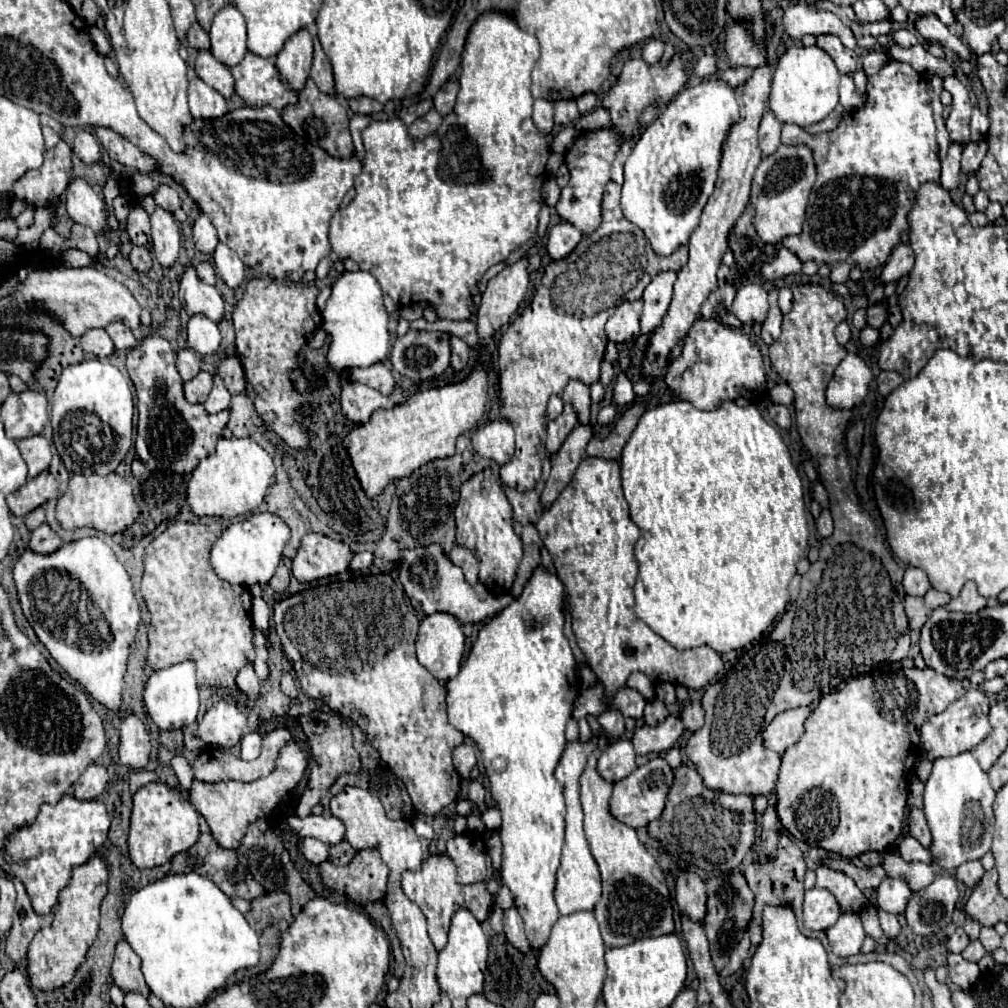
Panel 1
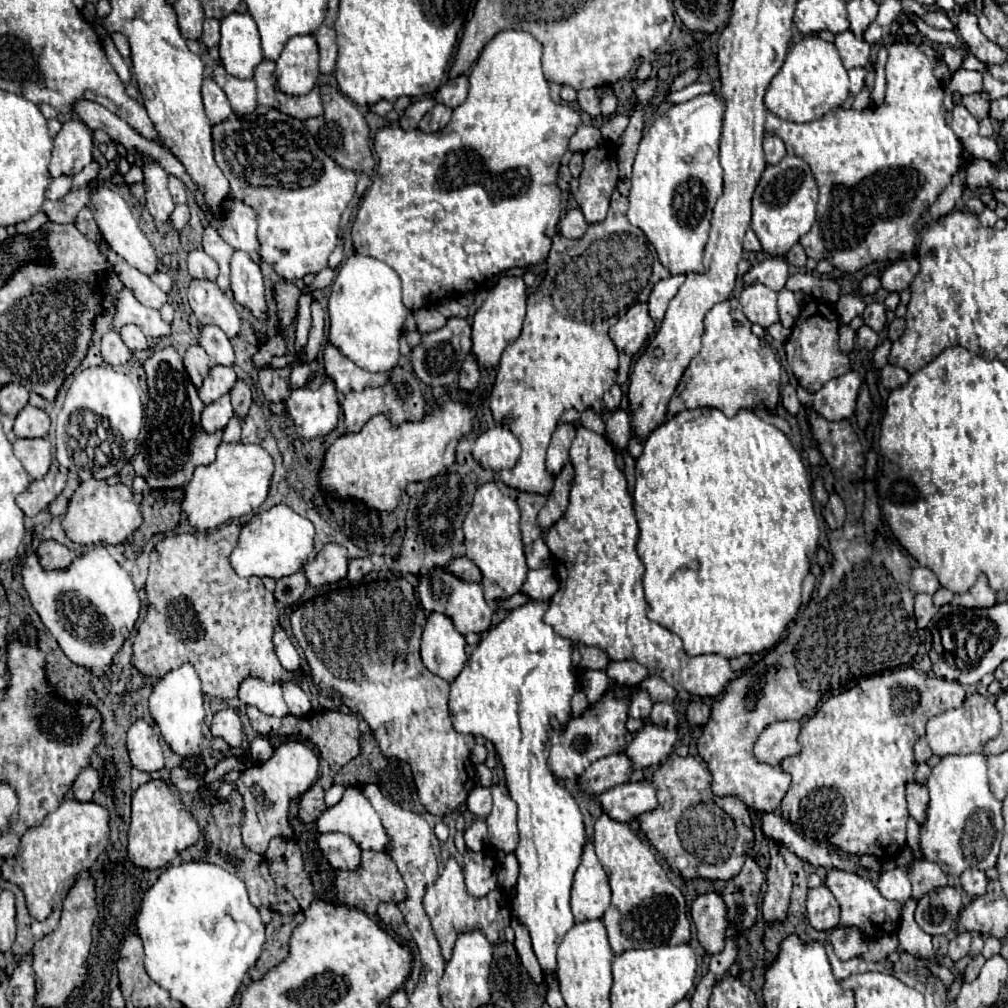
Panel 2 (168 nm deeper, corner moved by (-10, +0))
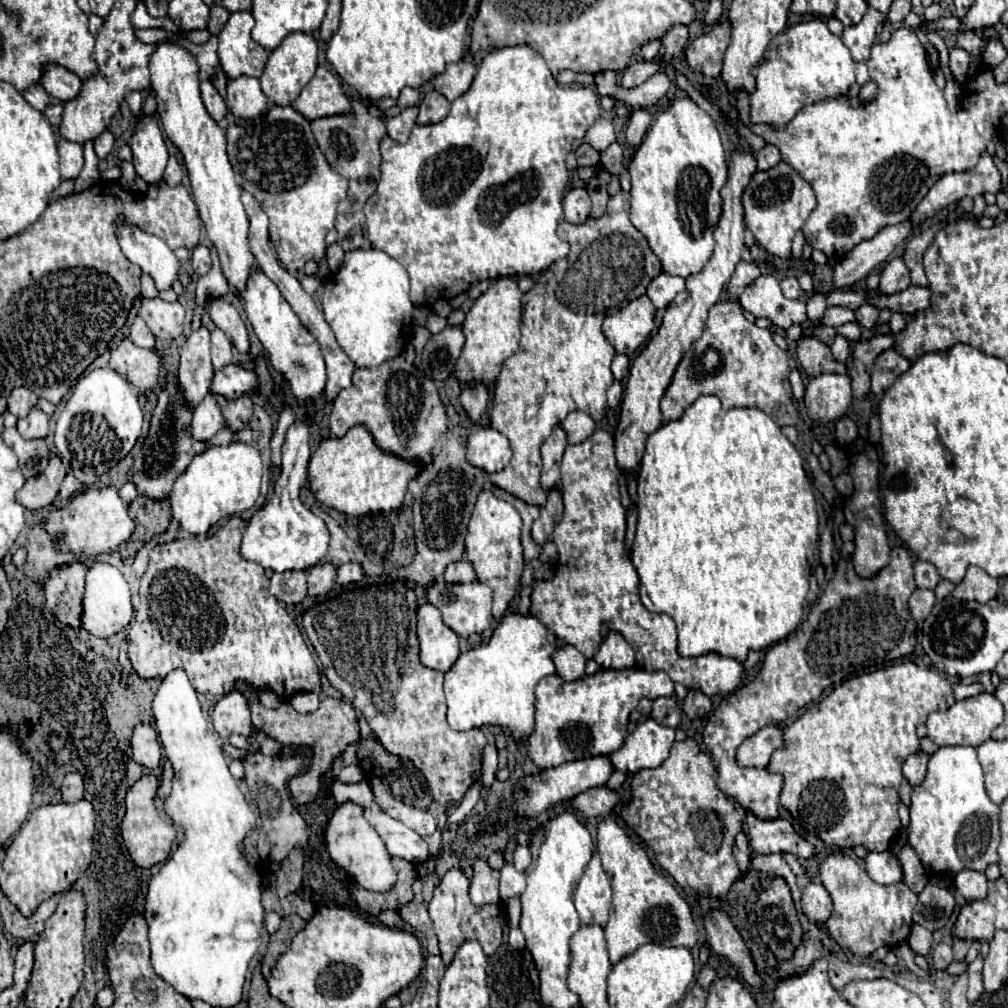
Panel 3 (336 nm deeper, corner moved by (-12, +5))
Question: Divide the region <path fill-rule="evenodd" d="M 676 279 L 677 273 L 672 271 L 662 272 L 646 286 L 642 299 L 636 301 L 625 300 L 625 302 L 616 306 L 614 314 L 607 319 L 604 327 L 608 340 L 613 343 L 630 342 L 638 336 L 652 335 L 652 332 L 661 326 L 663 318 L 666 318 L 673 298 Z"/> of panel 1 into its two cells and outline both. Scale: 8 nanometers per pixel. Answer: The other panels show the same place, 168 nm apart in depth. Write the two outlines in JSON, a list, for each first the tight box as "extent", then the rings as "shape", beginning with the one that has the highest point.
[{"extent":[638,271,677,336],"shape":[[[672,271],[662,272],[646,286],[642,295],[638,336],[652,335],[652,332],[661,326],[673,298],[676,279],[677,273]]]},{"extent":[604,299,642,343],"shape":[[[642,299],[625,300],[616,306],[614,314],[607,319],[604,327],[608,340],[613,343],[630,342],[638,337],[641,311]]]}]

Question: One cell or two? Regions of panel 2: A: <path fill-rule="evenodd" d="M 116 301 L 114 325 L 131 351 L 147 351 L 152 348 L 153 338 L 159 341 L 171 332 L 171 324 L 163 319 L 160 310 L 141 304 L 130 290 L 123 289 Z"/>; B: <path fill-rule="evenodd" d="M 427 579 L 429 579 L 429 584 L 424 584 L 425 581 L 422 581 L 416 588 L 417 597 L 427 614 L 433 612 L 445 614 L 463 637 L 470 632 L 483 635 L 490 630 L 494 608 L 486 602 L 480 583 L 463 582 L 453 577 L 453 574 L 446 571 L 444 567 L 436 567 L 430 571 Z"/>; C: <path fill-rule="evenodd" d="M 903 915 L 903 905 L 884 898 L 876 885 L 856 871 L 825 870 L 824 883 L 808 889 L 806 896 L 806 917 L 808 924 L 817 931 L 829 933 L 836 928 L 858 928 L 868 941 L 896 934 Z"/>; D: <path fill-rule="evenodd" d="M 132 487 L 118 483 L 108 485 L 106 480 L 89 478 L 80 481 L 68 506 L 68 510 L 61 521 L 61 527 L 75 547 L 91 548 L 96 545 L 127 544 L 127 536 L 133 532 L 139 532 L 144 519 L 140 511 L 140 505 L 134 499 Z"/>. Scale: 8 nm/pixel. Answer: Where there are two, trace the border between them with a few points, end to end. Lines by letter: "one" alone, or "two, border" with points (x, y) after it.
A: two, border (118, 331), (126, 323), (133, 323), (149, 341)
B: one
C: two, border (824, 883), (839, 906), (839, 919), (836, 927)
D: one

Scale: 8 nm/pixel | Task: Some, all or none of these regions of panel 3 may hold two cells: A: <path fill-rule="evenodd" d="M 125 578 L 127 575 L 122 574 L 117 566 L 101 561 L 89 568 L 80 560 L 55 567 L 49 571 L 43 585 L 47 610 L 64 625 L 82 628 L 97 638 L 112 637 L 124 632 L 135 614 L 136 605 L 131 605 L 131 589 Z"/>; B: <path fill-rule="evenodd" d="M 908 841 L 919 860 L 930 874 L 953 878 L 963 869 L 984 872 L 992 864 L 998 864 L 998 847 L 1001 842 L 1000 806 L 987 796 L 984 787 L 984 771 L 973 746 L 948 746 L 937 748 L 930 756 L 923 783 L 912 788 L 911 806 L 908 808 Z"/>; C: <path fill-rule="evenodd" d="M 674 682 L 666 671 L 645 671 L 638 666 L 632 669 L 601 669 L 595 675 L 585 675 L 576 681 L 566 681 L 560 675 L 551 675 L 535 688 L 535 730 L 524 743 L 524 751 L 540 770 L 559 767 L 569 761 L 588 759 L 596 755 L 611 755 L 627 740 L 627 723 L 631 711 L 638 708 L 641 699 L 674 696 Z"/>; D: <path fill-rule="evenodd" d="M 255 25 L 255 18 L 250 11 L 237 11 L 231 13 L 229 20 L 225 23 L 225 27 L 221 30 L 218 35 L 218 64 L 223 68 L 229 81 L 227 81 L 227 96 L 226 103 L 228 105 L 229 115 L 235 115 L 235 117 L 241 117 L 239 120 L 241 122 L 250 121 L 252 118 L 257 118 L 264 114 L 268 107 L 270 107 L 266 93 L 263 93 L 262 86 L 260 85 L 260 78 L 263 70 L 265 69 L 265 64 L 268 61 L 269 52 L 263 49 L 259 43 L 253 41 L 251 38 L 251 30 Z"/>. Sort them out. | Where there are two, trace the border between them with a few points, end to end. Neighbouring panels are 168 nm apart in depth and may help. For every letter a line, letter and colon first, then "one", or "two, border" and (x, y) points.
A: two, border (88, 568), (85, 572), (83, 584), (80, 627)
B: one
C: one
D: two, border (259, 78), (240, 74), (229, 79)

